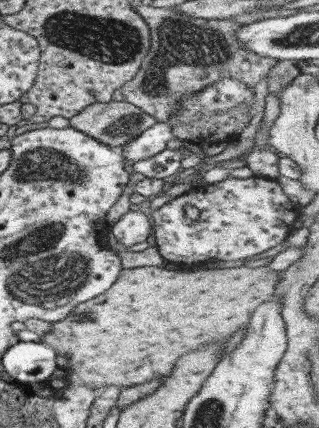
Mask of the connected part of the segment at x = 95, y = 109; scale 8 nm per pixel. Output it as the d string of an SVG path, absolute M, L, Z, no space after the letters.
M125 100L92 103L70 119L75 129L111 147L123 147L155 123L153 116Z

